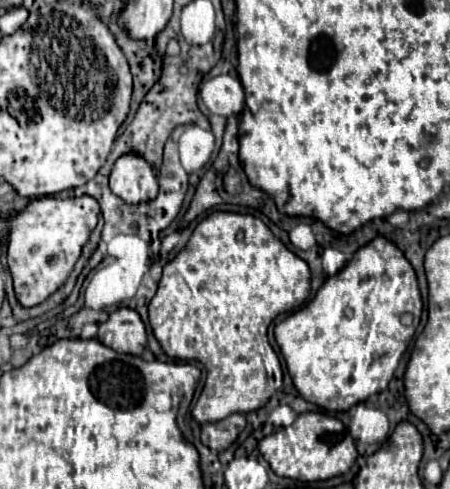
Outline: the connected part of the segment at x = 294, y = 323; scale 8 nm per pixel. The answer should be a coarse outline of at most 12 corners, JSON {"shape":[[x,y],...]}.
{"shape":[[378,236],[274,338],[300,396],[344,412],[416,332],[412,264]]}

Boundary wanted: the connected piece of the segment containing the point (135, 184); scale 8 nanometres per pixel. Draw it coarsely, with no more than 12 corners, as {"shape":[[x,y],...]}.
{"shape":[[126,152],[112,166],[110,188],[138,204],[158,194],[142,154]]}

